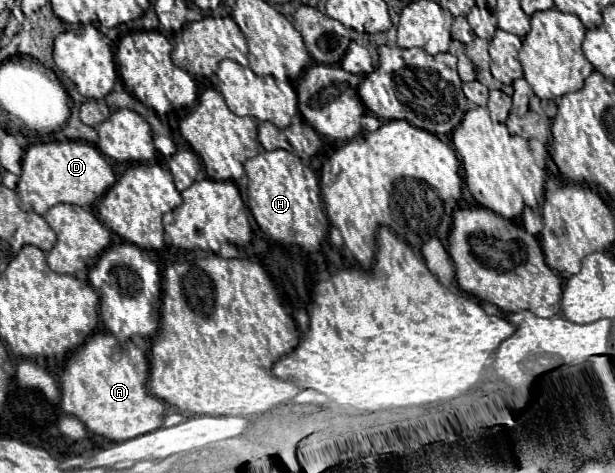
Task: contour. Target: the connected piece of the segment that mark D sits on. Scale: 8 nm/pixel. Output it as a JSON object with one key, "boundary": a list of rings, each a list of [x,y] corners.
{"boundary":[[[77,140],[47,142],[35,144],[25,152],[23,174],[17,184],[17,194],[21,198],[21,210],[45,216],[45,212],[55,204],[91,206],[109,190],[109,184],[113,184],[113,180],[115,174],[111,164],[95,146]]]}

